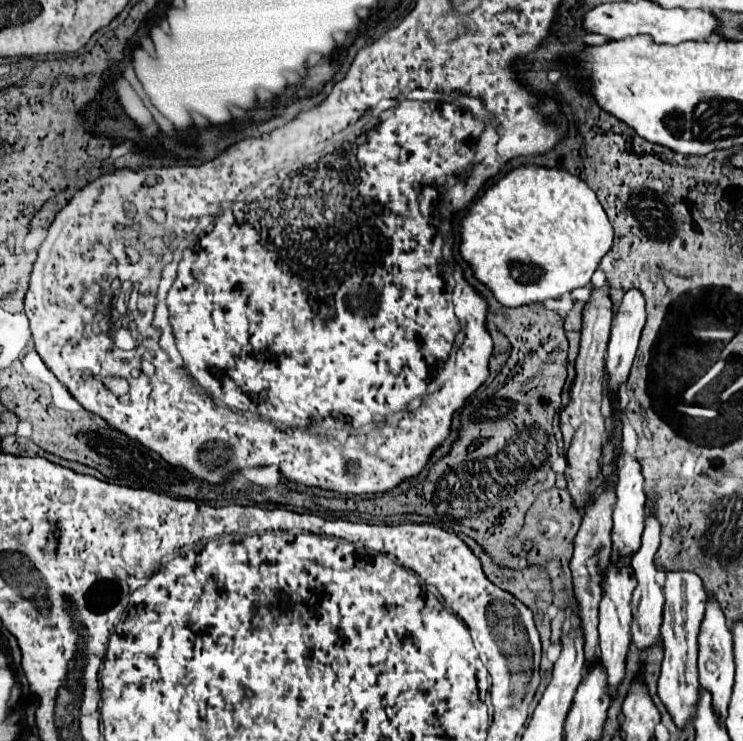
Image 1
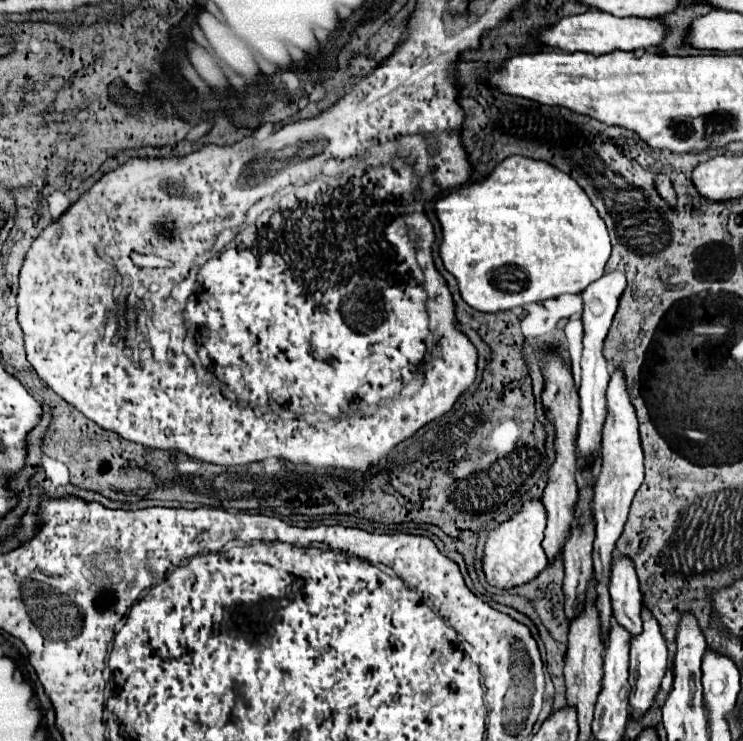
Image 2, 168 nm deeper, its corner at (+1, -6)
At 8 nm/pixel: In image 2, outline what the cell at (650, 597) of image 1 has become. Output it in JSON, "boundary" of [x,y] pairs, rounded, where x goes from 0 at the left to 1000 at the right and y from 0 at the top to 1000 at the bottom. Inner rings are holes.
{"boundary":[[[864,823],[864,839],[867,839],[867,850],[861,858],[851,864],[851,872],[848,872],[848,923],[851,923],[848,953],[851,953],[853,972],[861,972],[878,955],[883,937],[888,931],[888,920],[899,901],[899,872],[888,853],[886,839],[878,834],[872,823]]]}

